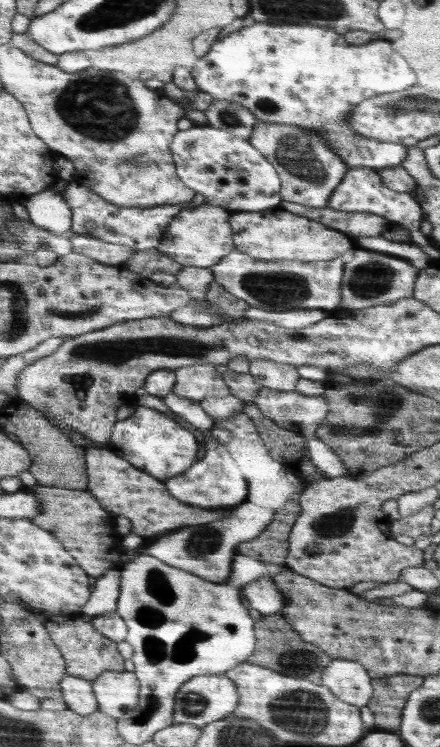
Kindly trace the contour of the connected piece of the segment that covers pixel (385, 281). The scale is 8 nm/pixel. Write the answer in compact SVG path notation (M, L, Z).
M355 247L352 260L344 264L340 306L344 306L344 312L346 310L351 312L412 298L416 276L418 276L418 268L414 268L412 264L406 266L406 260Z

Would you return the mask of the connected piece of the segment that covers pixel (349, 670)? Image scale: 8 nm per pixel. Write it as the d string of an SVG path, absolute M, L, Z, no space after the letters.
M334 659L324 671L322 671L320 685L325 686L333 696L336 696L341 702L346 702L352 706L362 708L368 705L370 698L373 698L372 679L368 671L354 660L336 660Z

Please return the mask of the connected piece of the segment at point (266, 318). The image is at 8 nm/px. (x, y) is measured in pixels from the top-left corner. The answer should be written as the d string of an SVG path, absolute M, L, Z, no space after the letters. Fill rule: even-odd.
M248 306L248 310L244 310L244 318L250 320L260 320L260 322L272 322L283 328L301 329L306 328L328 318L330 314L322 309L300 309L300 310L284 310L284 311L268 311L258 310L258 307Z

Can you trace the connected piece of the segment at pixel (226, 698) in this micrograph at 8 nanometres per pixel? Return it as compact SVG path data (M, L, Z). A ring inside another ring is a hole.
M198 674L180 686L175 697L173 722L202 729L212 722L230 716L238 707L238 700L239 695L236 686L225 674L202 674L202 676Z

